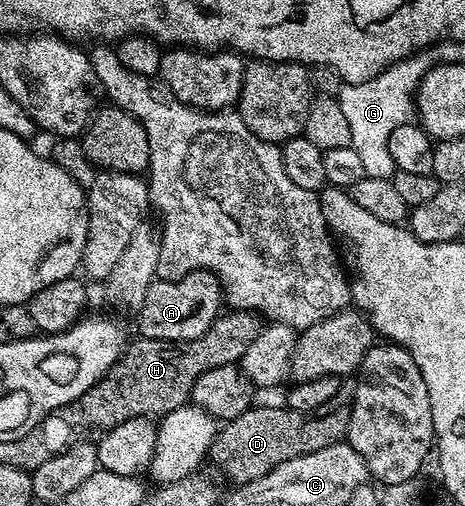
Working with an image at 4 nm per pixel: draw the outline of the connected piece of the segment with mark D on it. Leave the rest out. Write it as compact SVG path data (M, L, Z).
M339 383L338 392L320 406L320 410L301 412L285 406L258 408L251 406L238 417L225 421L209 450L209 459L234 484L252 482L268 470L286 462L288 458L300 458L300 454L312 454L312 450L324 450L324 446L340 444L346 440L348 422L352 418L354 384Z

